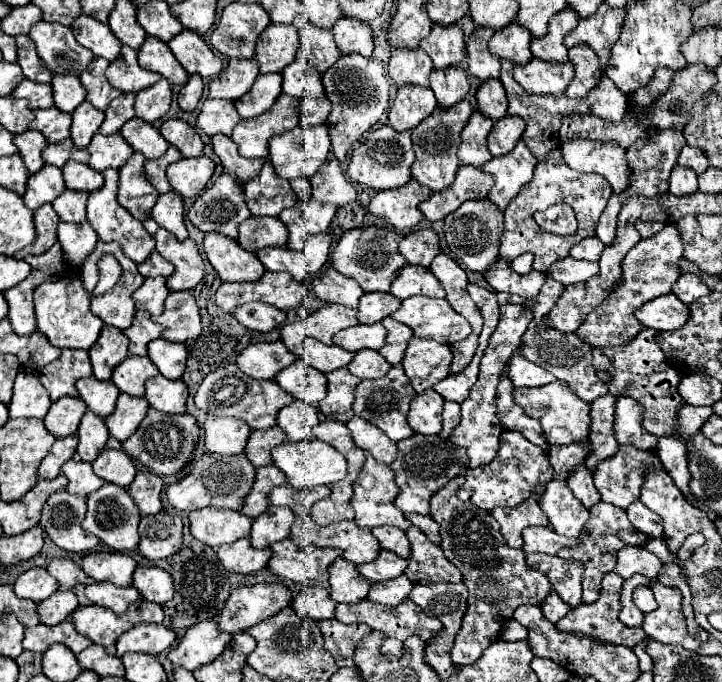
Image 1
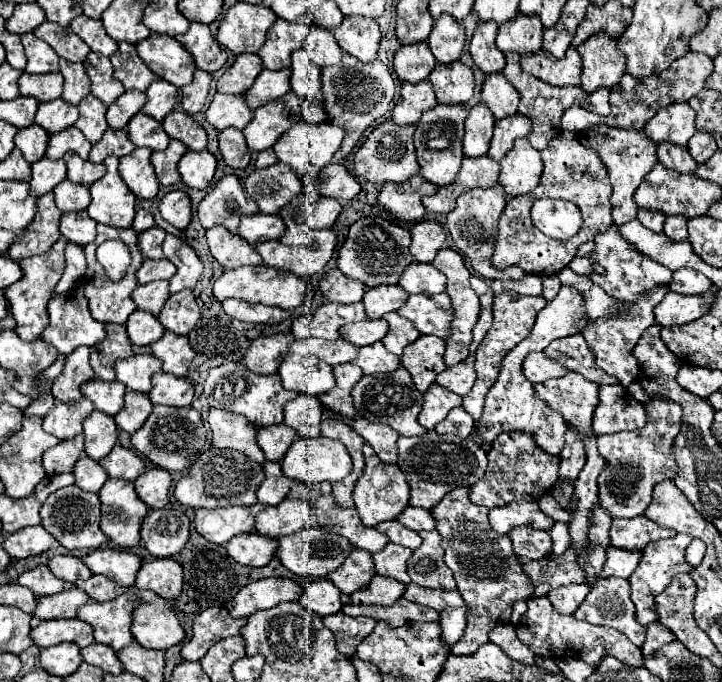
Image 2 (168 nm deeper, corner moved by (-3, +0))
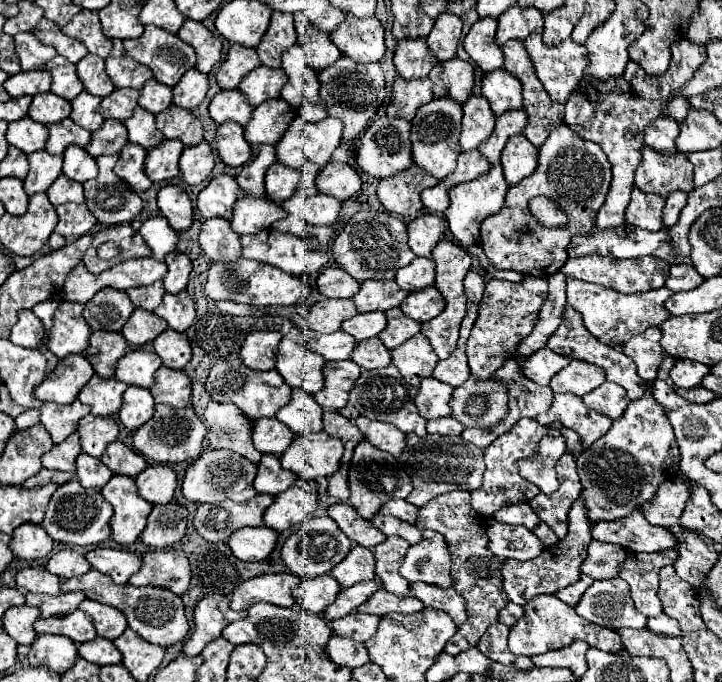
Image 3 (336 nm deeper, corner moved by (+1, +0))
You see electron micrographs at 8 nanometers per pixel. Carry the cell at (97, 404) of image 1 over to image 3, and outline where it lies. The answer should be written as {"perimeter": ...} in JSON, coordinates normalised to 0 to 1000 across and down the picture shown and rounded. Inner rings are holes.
{"perimeter":[[[129,550],[126,559],[109,576],[109,588],[115,594],[123,594],[129,609],[159,609],[168,600],[173,570],[176,562],[159,553],[143,556],[137,550]]]}

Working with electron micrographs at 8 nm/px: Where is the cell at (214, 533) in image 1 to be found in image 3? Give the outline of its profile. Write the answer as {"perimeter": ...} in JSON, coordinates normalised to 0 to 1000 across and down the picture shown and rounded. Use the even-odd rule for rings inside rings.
{"perimeter":[[[359,723],[339,738],[317,732],[306,738],[281,738],[270,752],[267,770],[284,793],[314,793],[317,784],[334,773],[364,770],[364,752],[378,738],[378,729],[381,726]]]}

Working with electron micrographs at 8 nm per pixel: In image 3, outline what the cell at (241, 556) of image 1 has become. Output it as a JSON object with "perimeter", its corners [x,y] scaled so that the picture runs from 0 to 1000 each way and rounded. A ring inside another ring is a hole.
{"perimeter":[[[337,773],[317,787],[317,802],[334,823],[364,823],[381,805],[386,782],[375,773]]]}

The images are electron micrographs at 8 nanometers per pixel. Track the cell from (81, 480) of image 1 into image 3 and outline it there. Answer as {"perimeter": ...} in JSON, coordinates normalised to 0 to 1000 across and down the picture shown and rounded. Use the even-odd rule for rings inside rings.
{"perimeter":[[[112,664],[107,670],[107,702],[120,717],[143,717],[143,711],[157,699],[157,691],[134,670]]]}

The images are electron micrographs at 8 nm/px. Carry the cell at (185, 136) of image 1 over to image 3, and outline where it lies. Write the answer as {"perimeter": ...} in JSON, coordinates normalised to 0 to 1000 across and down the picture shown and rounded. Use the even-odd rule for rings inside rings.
{"perimeter":[[[237,154],[217,169],[217,186],[231,204],[248,204],[256,213],[276,213],[281,207],[281,186],[276,174],[245,154]]]}

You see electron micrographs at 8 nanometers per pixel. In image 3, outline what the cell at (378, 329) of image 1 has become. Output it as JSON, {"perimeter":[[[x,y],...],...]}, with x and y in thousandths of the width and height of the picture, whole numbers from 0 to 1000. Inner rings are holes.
{"perimeter":[[[511,456],[511,459],[494,459],[492,465],[475,471],[475,485],[489,491],[492,500],[506,500],[528,488],[533,477],[536,477],[533,456]]]}

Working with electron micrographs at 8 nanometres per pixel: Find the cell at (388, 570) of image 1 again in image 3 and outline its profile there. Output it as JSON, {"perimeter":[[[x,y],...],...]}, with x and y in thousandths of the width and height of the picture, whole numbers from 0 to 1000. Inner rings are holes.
{"perimeter":[[[550,784],[536,787],[536,793],[525,796],[517,808],[519,808],[519,820],[522,820],[522,831],[519,840],[530,855],[530,864],[553,872],[553,875],[569,875],[569,864],[566,864],[566,852],[558,849],[553,843],[553,831],[558,828],[561,811],[564,811],[566,796]]]}

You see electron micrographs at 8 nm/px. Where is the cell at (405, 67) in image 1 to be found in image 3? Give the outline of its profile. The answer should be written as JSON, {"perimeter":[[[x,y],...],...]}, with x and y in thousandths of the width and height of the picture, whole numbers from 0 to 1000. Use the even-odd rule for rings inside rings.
{"perimeter":[[[564,54],[550,63],[544,92],[558,116],[572,116],[572,113],[591,113],[600,95],[605,92],[605,87],[591,72],[589,54],[578,54],[578,57]]]}

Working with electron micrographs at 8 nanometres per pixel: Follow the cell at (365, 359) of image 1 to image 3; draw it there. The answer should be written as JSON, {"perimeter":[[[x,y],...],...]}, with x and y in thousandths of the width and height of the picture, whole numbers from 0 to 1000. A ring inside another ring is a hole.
{"perimeter":[[[514,494],[503,503],[494,503],[486,518],[486,526],[503,541],[528,541],[542,535],[539,512],[525,500],[525,494]]]}

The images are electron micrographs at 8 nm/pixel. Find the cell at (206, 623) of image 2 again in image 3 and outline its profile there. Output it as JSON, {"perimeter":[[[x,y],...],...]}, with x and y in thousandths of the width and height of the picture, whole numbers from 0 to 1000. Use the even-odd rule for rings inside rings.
{"perimeter":[[[303,870],[284,872],[270,890],[270,908],[267,908],[270,922],[253,946],[253,960],[259,963],[276,960],[289,940],[306,934],[306,925],[312,916],[339,905],[342,905],[342,896],[331,896],[331,899],[323,896],[312,872],[303,872]]]}

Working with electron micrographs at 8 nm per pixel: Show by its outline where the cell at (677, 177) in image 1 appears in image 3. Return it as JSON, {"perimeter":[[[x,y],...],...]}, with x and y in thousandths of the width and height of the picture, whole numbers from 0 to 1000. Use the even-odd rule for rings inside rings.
{"perimeter":[[[910,172],[893,189],[893,210],[918,224],[938,224],[935,201],[940,198],[940,180],[929,172]]]}

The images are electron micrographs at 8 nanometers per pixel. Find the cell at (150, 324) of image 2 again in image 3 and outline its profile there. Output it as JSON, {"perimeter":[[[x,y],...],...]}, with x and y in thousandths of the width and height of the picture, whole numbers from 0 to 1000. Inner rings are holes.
{"perimeter":[[[187,453],[170,479],[170,494],[181,506],[198,506],[204,500],[212,500],[229,482],[231,482],[231,474],[215,459],[201,456],[201,453]]]}

